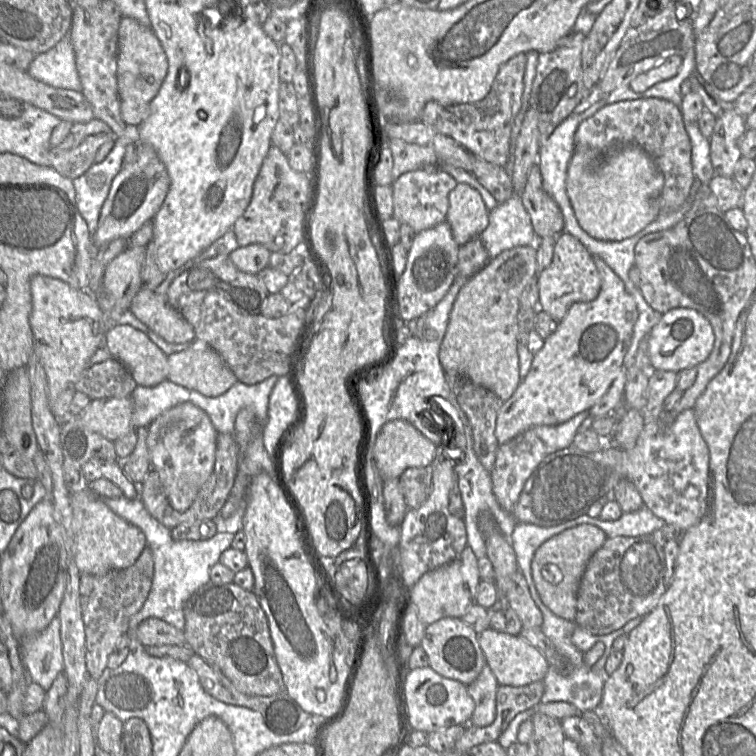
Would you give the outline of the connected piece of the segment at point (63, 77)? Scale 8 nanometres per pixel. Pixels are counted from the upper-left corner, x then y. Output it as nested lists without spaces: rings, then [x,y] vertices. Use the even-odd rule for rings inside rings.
[[[69,33],[48,51],[35,55],[27,72],[50,86],[81,92]]]

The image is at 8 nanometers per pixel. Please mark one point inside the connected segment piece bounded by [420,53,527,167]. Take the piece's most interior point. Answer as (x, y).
(483, 128)

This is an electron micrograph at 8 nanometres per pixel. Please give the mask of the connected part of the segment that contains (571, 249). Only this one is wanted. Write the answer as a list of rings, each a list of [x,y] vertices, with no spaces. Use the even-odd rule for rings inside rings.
[[[562,231],[554,245],[550,265],[537,274],[539,309],[560,322],[573,303],[594,300],[601,288],[601,279],[593,256],[575,236]]]

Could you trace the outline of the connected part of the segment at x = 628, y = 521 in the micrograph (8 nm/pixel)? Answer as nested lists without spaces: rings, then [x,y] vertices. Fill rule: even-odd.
[[[643,503],[643,506],[629,513],[622,513],[615,521],[603,521],[600,518],[592,518],[583,515],[576,519],[576,525],[591,524],[602,529],[607,538],[616,536],[636,537],[652,534],[657,529],[662,529],[665,521],[657,517]]]

